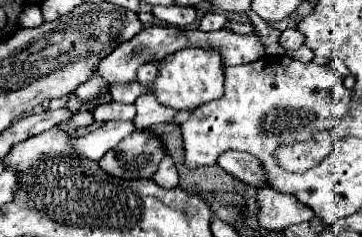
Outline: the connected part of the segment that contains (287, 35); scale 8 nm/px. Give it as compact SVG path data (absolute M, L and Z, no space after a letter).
M286 29L286 31L282 31L282 35L280 35L280 45L284 47L284 49L300 49L302 45L304 45L304 37L302 37L302 33L298 31L298 29Z

